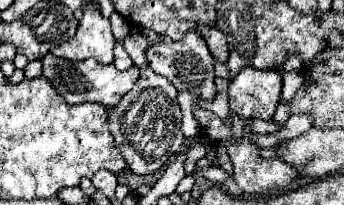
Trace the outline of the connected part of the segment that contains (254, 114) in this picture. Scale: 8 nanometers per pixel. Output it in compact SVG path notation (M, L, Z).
M243 68L229 84L231 116L271 120L279 104L281 74L277 70Z

